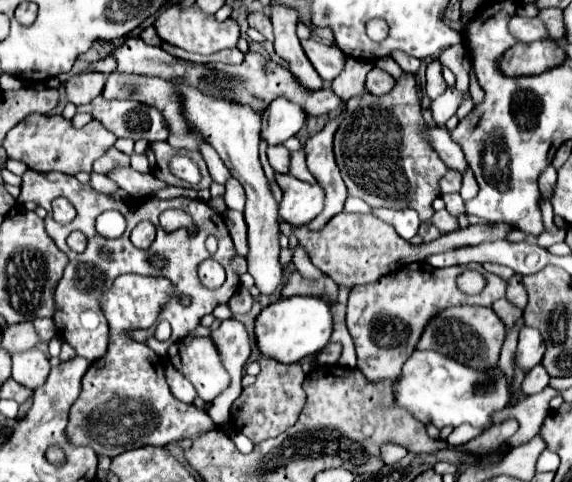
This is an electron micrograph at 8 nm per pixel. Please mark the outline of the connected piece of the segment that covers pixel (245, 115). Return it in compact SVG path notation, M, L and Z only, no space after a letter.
M171 80L171 82L177 84L179 90L183 92L183 114L187 116L187 122L211 142L211 146L221 156L223 164L229 168L231 176L239 180L241 186L245 188L245 194L247 194L245 222L249 226L249 234L247 234L249 274L255 278L255 286L259 288L259 292L265 296L271 296L275 288L281 284L281 276L283 276L283 268L279 264L281 228L279 228L279 216L277 216L277 202L273 198L269 180L263 174L263 168L259 162L261 116L253 112L253 108L231 104L227 100L215 100L211 96L203 96L201 92L185 88L183 82L179 80Z

